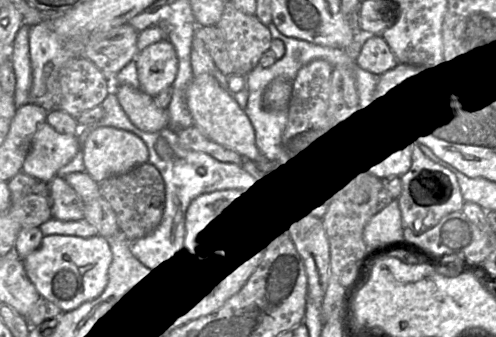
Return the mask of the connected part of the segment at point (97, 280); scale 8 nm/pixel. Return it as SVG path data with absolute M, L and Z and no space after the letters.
M68 235L44 236L40 247L22 260L26 274L43 297L63 312L77 309L99 297L108 283L113 254L108 240L100 235L81 238Z

